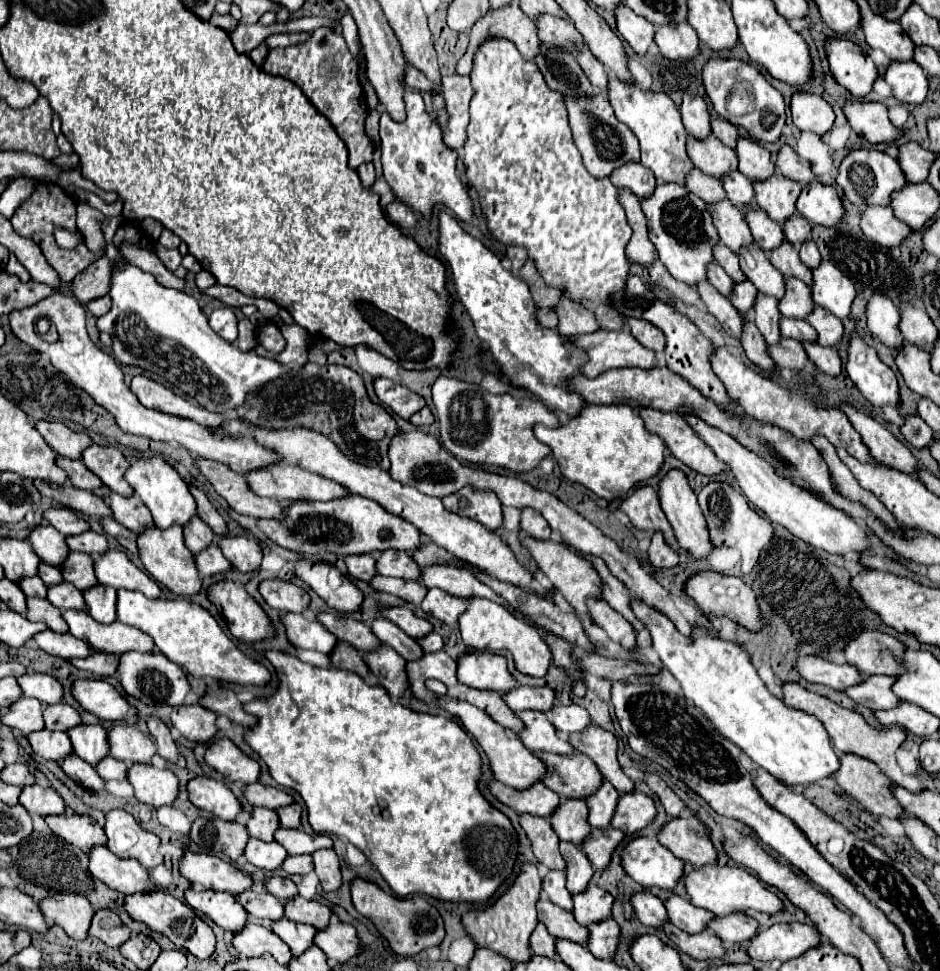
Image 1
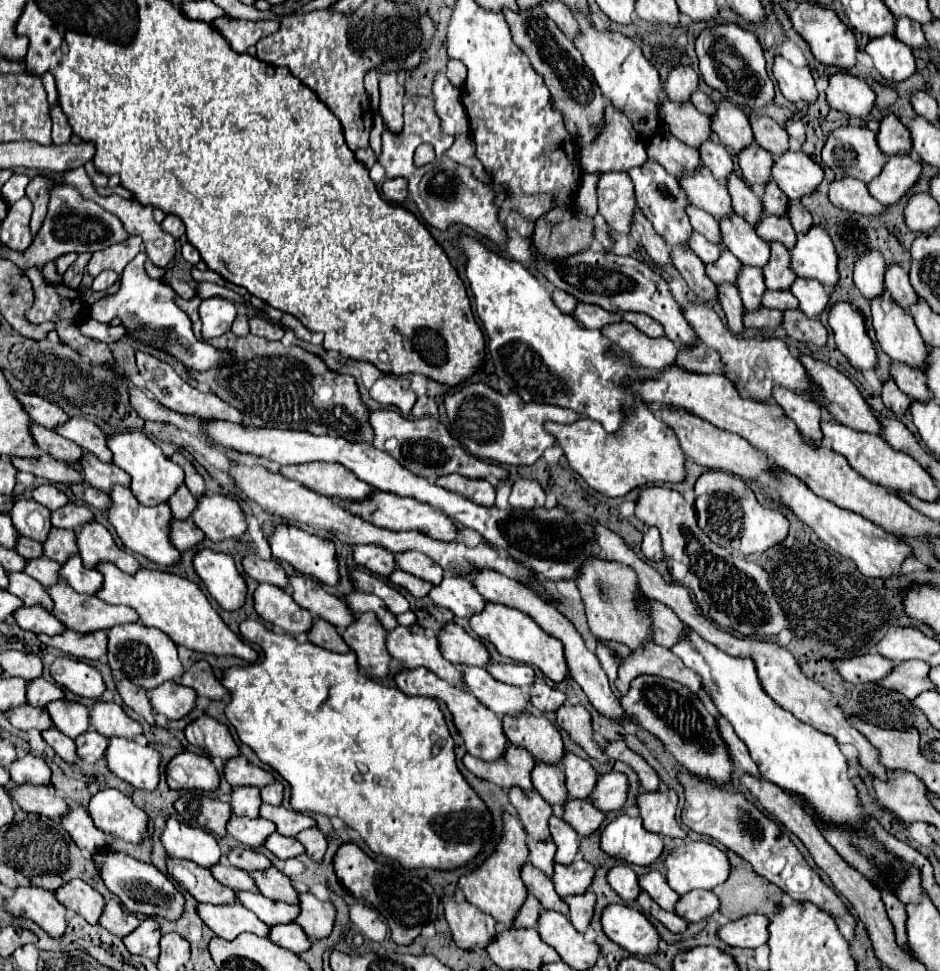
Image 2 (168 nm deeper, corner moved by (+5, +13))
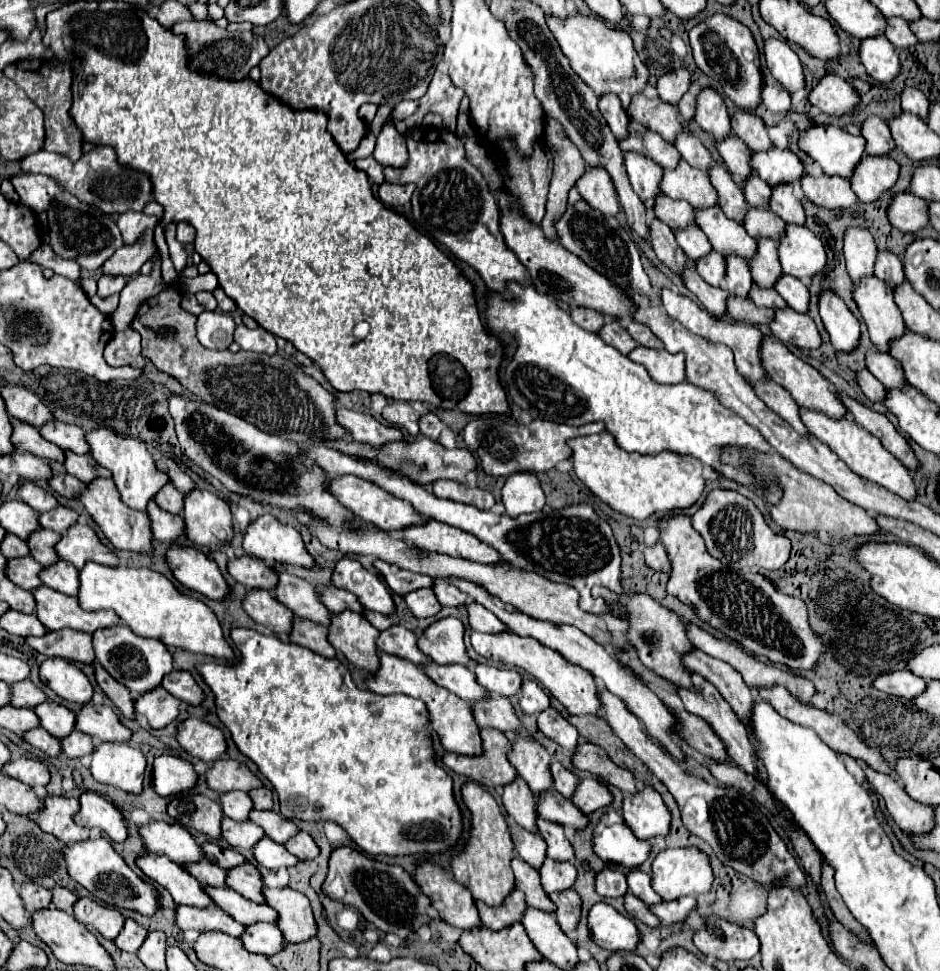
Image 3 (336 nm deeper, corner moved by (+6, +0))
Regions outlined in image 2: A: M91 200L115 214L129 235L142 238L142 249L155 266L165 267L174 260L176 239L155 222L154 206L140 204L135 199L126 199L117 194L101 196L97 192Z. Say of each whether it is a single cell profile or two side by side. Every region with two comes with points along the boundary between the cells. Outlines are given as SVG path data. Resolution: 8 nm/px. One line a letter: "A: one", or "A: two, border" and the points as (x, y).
A: one

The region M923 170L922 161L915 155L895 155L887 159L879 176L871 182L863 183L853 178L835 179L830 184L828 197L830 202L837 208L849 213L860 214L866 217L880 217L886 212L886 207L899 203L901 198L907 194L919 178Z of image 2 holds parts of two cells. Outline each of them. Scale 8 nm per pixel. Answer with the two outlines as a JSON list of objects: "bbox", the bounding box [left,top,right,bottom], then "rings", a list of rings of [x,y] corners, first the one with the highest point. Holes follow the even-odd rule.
[{"bbox":[867,155,922,207],"rings":[[[915,155],[890,156],[879,176],[867,183],[869,193],[885,207],[894,206],[917,184],[921,170],[922,161]]]},{"bbox":[828,178,886,217],"rings":[[[853,178],[835,179],[828,191],[830,202],[837,208],[849,213],[866,217],[880,217],[886,207],[871,197],[867,183]]]}]

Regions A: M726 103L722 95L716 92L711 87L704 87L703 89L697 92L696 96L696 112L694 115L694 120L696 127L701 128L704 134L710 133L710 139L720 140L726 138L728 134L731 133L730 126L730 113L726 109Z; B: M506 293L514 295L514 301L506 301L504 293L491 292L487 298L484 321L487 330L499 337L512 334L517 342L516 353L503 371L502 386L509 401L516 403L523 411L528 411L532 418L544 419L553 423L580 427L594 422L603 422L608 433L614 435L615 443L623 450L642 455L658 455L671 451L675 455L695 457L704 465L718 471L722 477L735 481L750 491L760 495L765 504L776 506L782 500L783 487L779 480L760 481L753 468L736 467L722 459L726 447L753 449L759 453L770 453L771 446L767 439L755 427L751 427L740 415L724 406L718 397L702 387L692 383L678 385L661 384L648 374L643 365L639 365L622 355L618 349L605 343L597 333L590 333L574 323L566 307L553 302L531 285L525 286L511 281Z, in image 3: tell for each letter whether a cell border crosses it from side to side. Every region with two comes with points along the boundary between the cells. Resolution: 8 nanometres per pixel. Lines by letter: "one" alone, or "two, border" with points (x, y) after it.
A: one
B: one

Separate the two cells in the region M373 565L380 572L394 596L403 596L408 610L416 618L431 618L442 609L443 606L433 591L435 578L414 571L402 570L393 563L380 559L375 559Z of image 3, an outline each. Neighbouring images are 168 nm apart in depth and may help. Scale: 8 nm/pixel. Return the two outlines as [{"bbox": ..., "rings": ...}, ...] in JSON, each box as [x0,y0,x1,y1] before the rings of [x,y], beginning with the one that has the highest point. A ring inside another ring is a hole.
[{"bbox":[373,559,435,596],"rings":[[[375,559],[373,565],[380,572],[394,596],[406,596],[407,593],[417,591],[417,589],[433,588],[435,578],[430,578],[430,575],[402,570],[393,563],[380,559]]]},{"bbox":[403,588,442,618],"rings":[[[433,588],[417,589],[403,596],[408,610],[410,610],[416,618],[431,618],[436,615],[442,605],[439,603]]]}]

